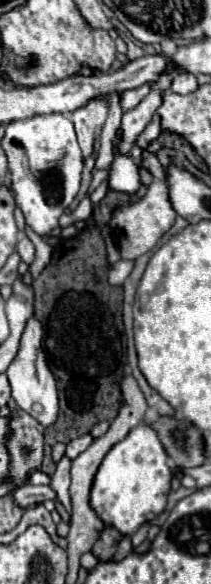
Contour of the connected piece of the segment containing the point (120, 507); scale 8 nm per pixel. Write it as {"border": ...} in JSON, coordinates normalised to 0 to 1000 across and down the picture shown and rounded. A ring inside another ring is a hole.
{"border":[[[682,724],[635,731],[502,776],[427,837],[427,868],[483,889],[493,902],[540,902],[569,916],[635,916],[673,896],[777,878],[815,824],[787,786],[796,779],[768,759],[749,759],[749,745]]]}

